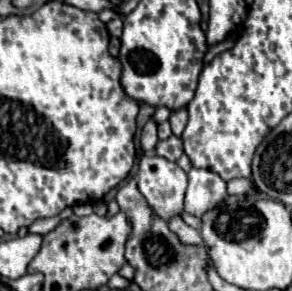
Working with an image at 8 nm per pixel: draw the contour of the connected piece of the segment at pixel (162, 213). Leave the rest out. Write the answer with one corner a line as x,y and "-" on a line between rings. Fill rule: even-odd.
158,154
142,156
136,174
138,190
158,218
168,222
182,214
182,200
186,192
186,172

